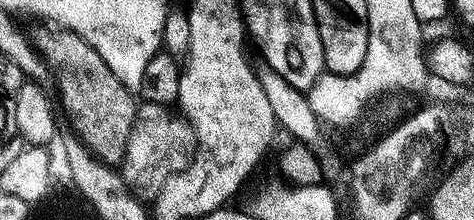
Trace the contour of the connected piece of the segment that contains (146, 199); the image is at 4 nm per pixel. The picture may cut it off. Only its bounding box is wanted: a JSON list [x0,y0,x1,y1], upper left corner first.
[123,102,197,204]

